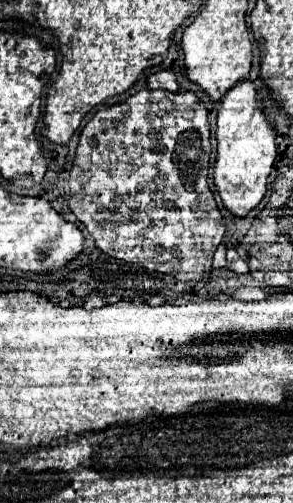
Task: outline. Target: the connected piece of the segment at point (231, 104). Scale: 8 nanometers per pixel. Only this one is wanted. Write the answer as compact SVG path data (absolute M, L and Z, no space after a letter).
M247 79L237 83L225 95L217 115L217 157L213 167L213 181L223 205L235 217L247 217L249 211L263 201L267 191L267 177L277 157L275 131L259 105L261 101L257 99L255 87Z

